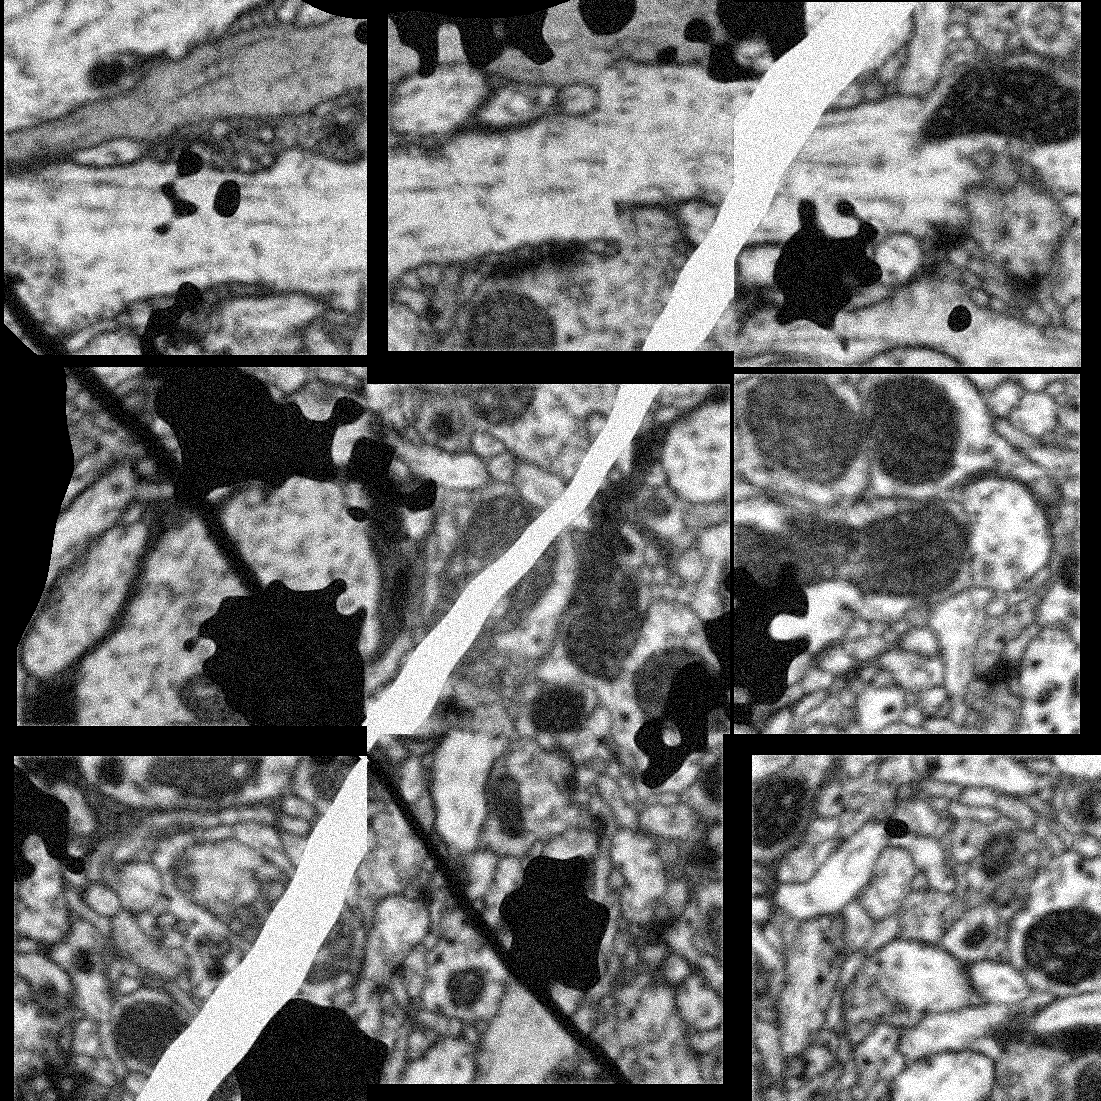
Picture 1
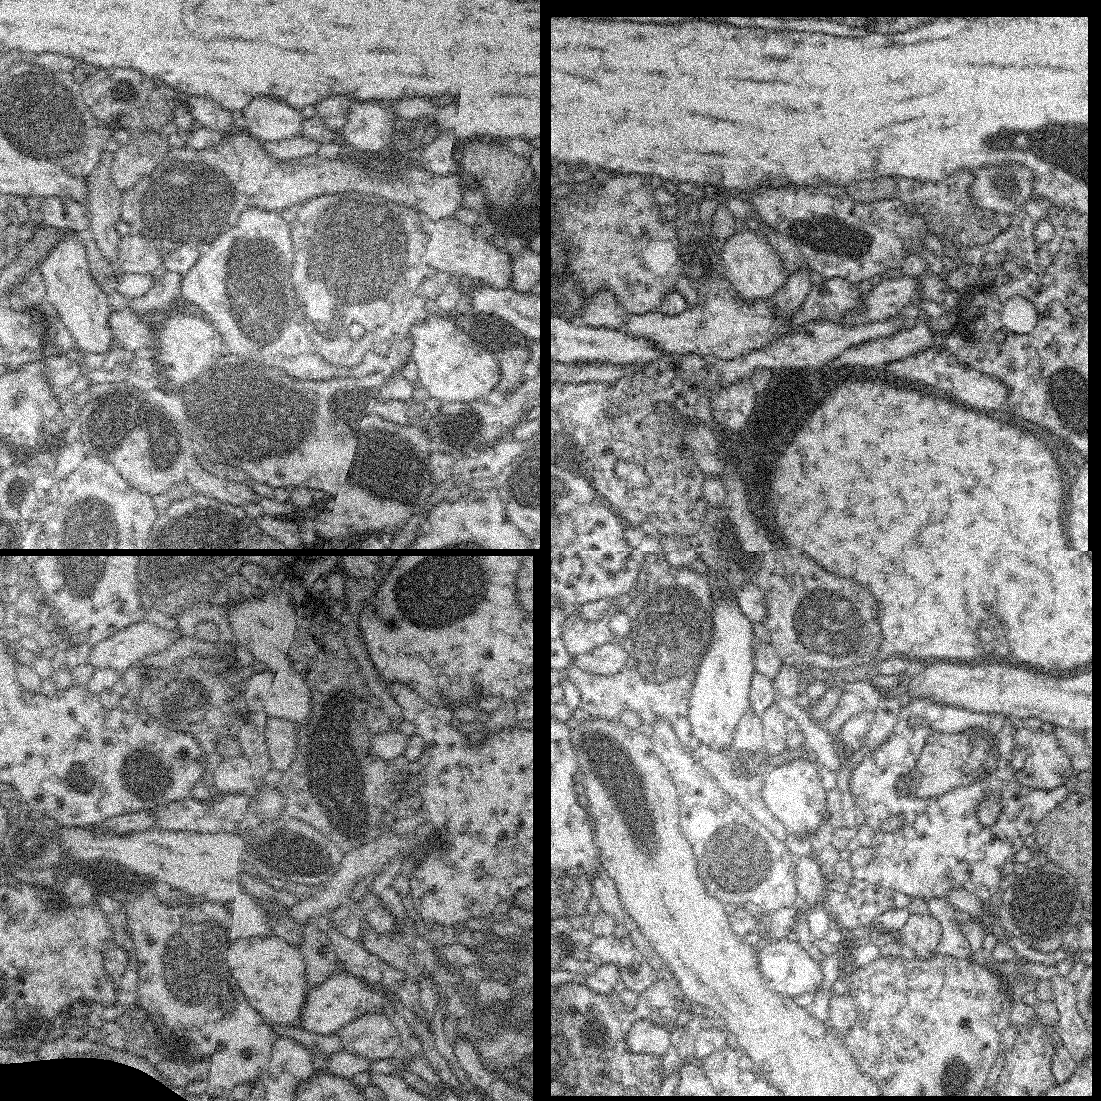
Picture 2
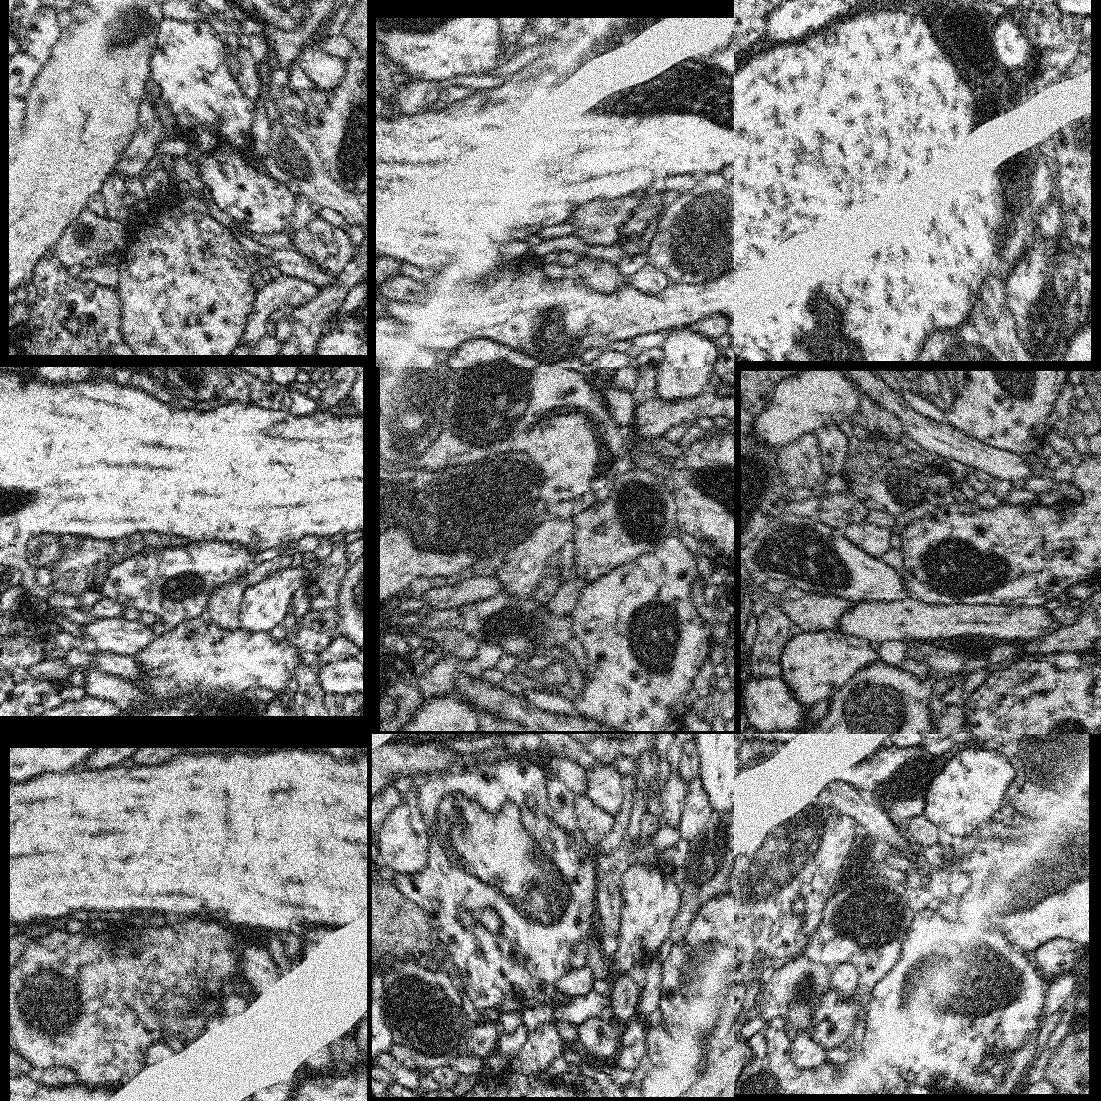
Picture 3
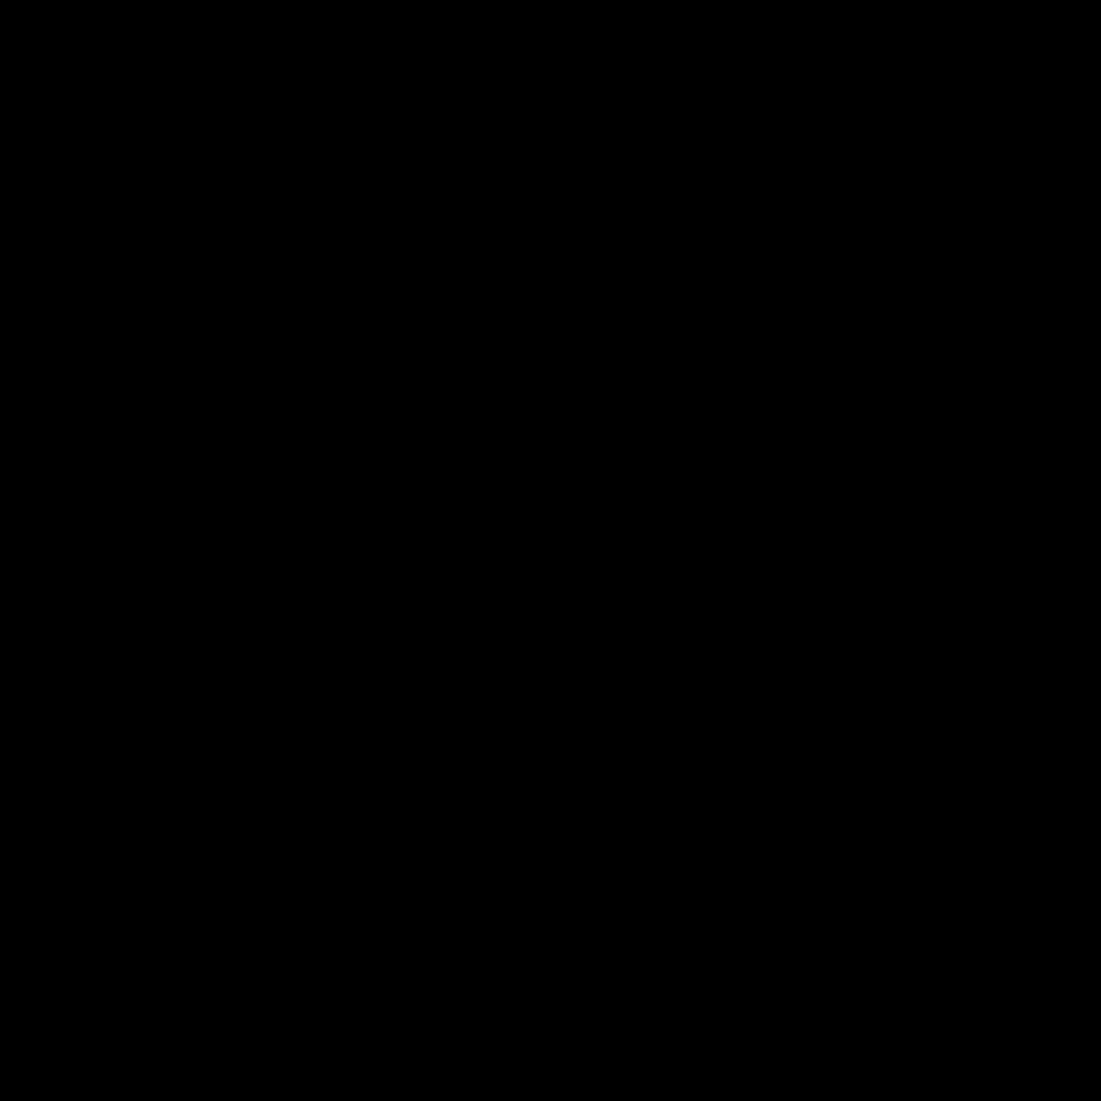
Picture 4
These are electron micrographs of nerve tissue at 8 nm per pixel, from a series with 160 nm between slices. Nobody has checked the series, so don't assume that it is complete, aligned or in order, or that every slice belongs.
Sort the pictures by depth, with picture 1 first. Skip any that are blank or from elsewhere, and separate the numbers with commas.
1, 3, 2

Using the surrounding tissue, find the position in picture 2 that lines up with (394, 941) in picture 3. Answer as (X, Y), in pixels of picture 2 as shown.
(1065, 841)

